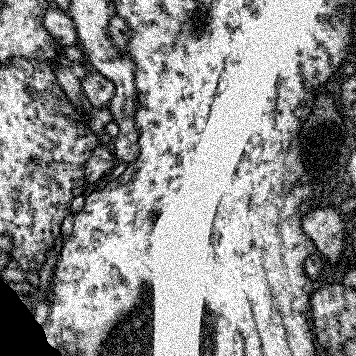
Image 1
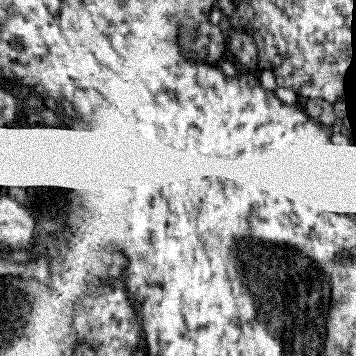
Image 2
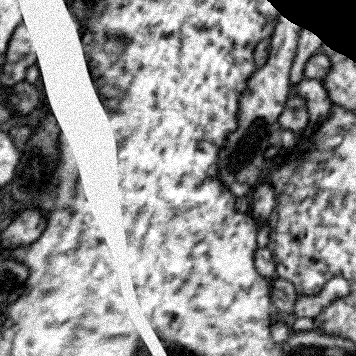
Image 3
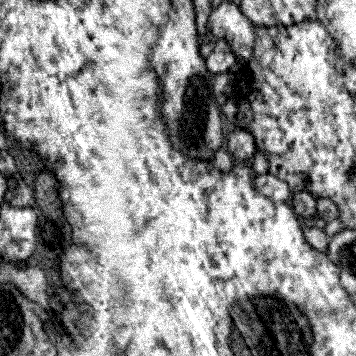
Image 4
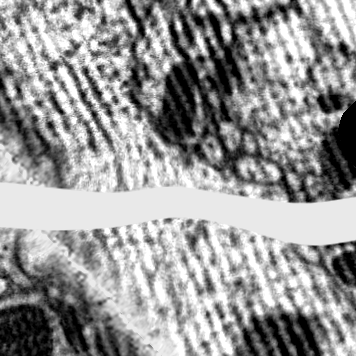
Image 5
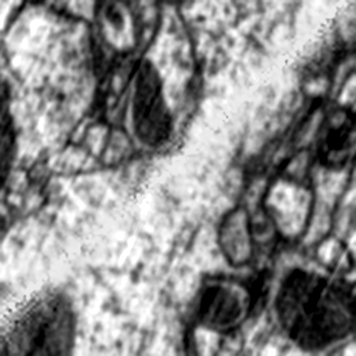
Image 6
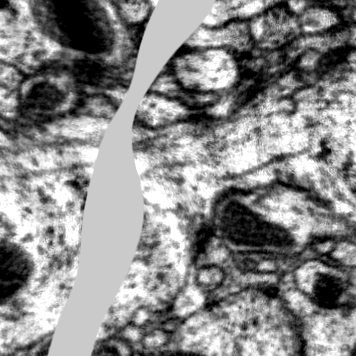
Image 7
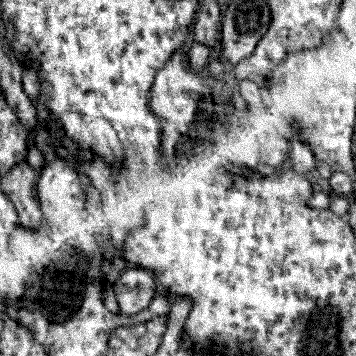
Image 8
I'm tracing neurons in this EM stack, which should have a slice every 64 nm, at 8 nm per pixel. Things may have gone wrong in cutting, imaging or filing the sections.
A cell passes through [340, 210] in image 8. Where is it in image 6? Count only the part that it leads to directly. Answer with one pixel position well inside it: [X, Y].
[16, 201]

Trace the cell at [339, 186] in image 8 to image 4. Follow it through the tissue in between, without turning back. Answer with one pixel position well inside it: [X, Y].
[328, 211]

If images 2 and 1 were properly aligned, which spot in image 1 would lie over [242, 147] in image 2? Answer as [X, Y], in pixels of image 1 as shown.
[112, 238]

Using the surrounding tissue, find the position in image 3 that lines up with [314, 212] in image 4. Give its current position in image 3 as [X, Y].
[287, 300]

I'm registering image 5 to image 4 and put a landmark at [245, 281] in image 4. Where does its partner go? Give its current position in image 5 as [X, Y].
[248, 304]

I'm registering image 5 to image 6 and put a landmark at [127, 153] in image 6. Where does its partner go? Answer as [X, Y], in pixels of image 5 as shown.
[200, 156]

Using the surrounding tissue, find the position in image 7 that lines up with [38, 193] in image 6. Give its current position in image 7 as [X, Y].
[145, 322]

